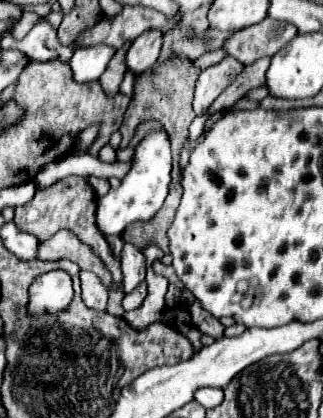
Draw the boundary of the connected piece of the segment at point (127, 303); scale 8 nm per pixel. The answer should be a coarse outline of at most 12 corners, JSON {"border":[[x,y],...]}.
{"border":[[142,281],[130,295],[124,297],[126,311],[138,309],[148,295]]}

